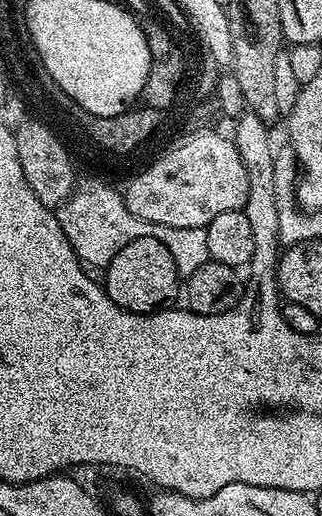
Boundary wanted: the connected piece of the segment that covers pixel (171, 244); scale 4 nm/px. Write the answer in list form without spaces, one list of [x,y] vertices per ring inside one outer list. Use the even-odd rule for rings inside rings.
[[[111,184],[103,190],[86,190],[81,185],[80,194],[73,192],[71,202],[57,213],[61,232],[65,232],[73,252],[82,263],[107,267],[113,256],[117,256],[117,252],[125,248],[125,244],[142,238],[161,240],[161,244],[169,248],[169,256],[173,256],[173,264],[177,264],[180,275],[193,274],[197,268],[211,261],[204,228],[169,228],[166,224],[149,224],[149,220],[141,220],[133,216],[133,212],[129,212],[126,200]]]

